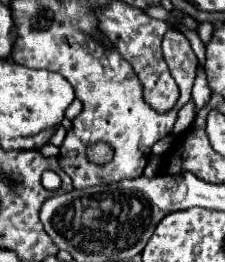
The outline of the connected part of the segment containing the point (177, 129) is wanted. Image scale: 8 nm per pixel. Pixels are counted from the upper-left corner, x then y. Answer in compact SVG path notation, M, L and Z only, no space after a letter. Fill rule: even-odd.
M190 99L190 101L180 109L178 119L176 119L176 125L174 125L174 129L172 129L172 135L180 135L182 131L186 131L186 129L192 125L194 115L196 115L196 107L194 107L194 101Z

